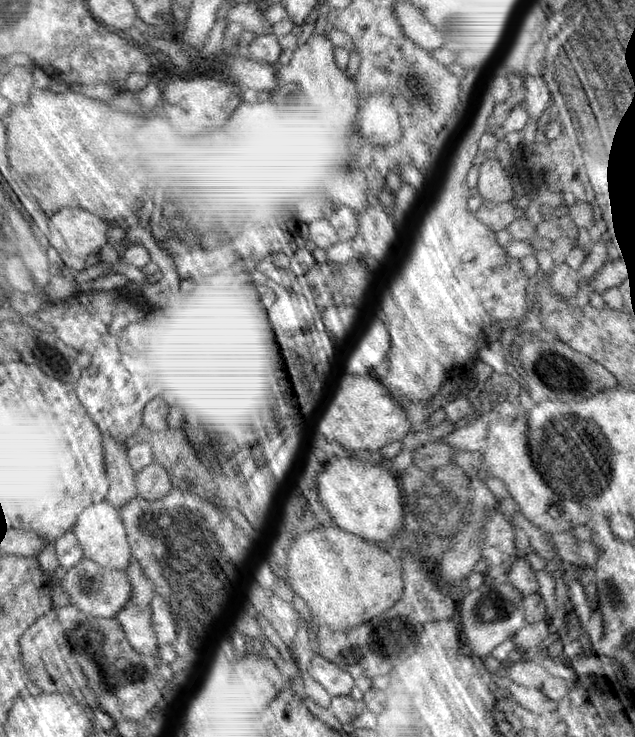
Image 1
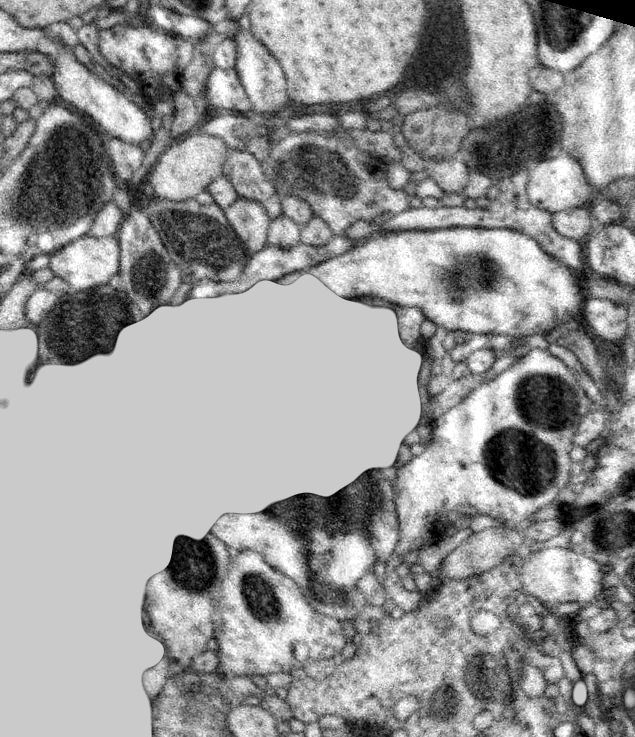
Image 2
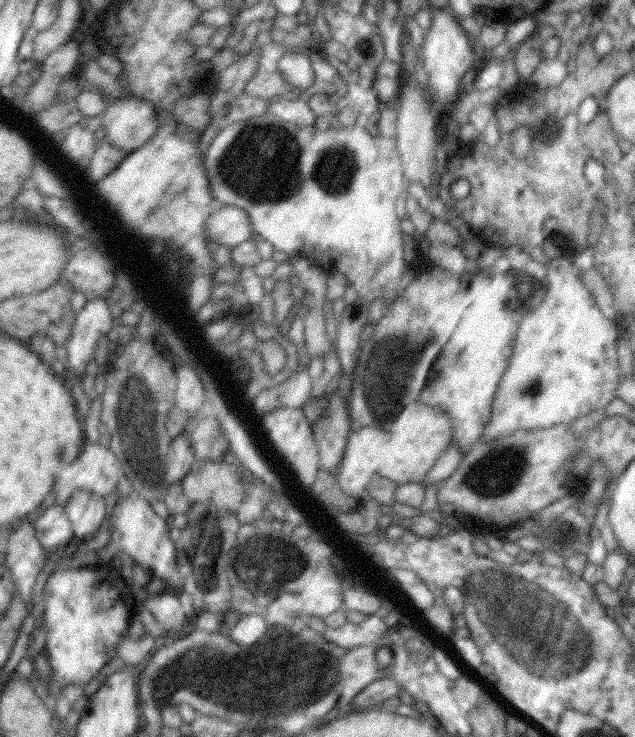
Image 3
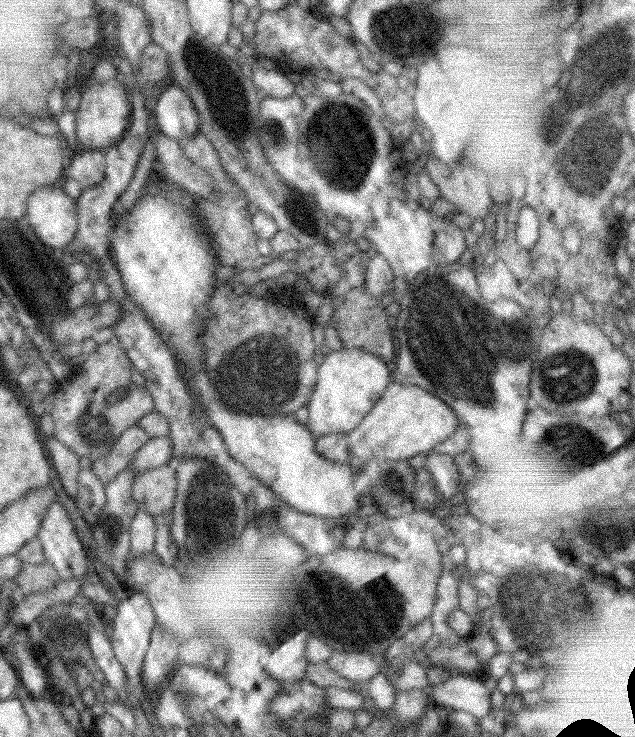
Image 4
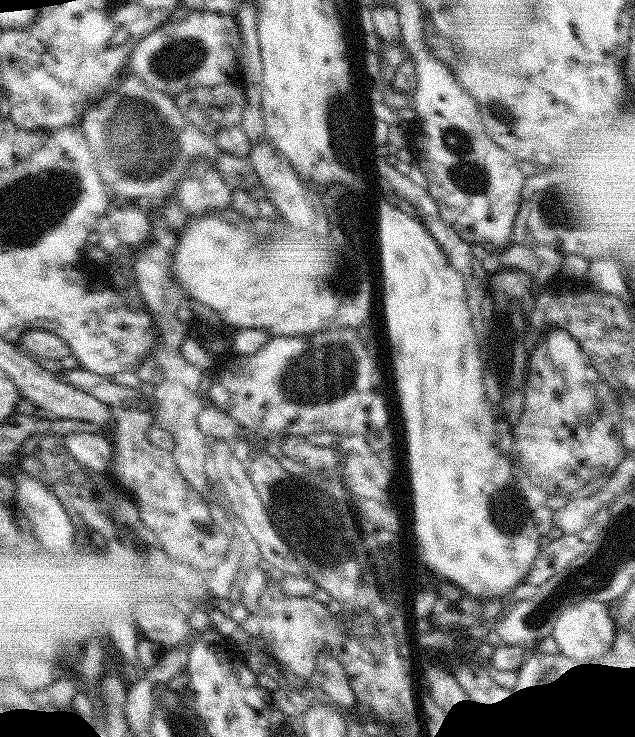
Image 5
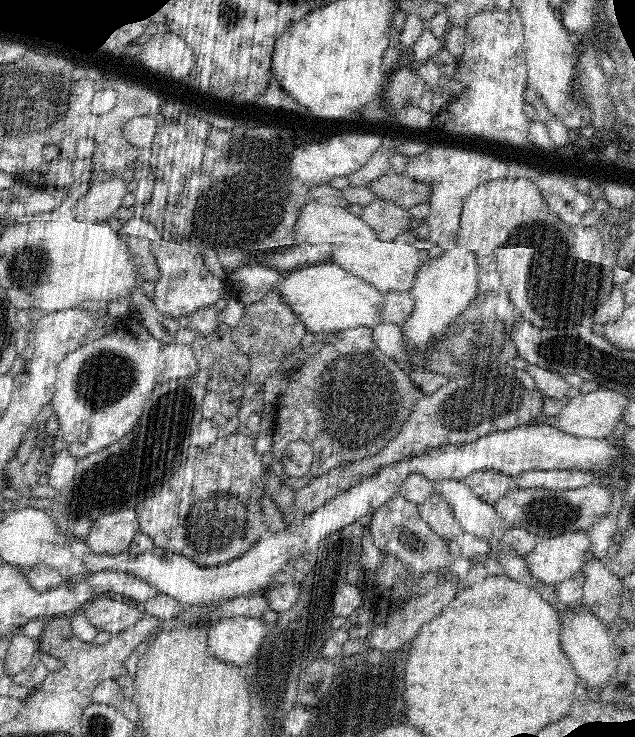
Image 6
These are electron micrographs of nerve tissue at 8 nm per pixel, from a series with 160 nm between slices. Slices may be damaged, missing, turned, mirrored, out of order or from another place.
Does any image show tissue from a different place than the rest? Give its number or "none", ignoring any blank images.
5

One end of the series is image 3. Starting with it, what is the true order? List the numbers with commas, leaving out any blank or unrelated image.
3, 2, 4, 6, 1

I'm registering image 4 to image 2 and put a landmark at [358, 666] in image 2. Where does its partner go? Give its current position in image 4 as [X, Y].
[561, 270]

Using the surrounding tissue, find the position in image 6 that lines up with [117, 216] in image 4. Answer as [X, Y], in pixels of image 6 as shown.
[214, 578]

